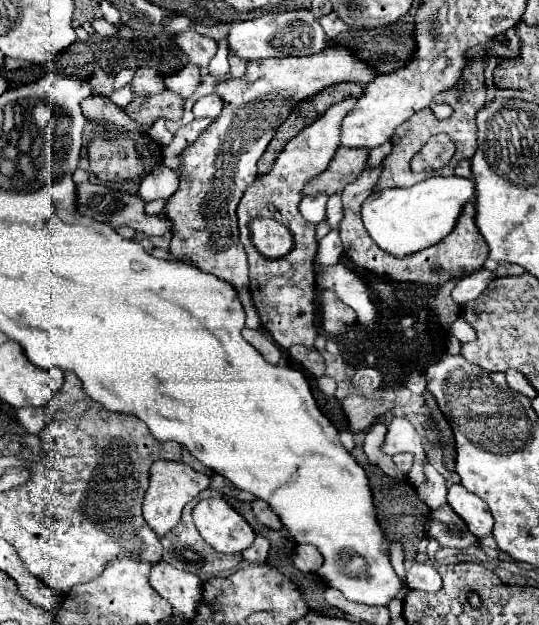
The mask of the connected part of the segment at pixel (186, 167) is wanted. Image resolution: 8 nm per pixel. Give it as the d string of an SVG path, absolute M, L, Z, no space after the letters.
M325 48L319 54L301 58L253 60L247 64L247 72L241 78L217 84L215 94L223 100L221 116L185 150L185 162L179 174L181 184L169 198L165 212L173 220L171 254L233 284L247 312L247 328L257 330L261 322L249 292L247 252L239 242L237 230L237 204L245 194L245 188L257 178L257 160L263 156L277 128L289 118L291 106L299 100L333 84L369 84L373 78L375 72L353 58L353 52L347 48Z

